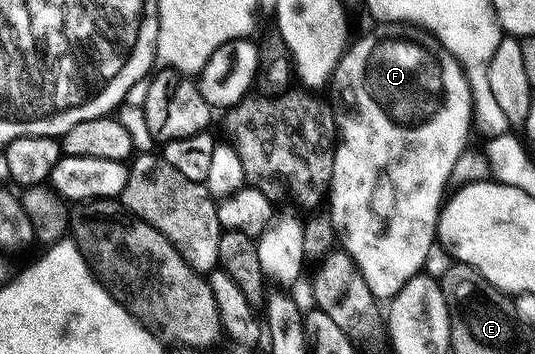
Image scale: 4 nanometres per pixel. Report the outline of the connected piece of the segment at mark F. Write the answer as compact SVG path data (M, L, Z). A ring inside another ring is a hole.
M382 23L374 26L378 27L372 28L367 35L360 36L358 40L355 38L347 46L328 80L328 88L330 87L328 99L334 112L334 126L340 132L340 138L334 148L334 164L332 165L332 177L328 192L328 207L330 203L328 214L341 250L346 251L348 257L352 259L360 277L364 277L368 289L372 289L375 299L389 301L393 299L394 295L400 293L400 289L410 278L425 268L428 253L436 246L438 215L444 206L449 174L452 173L456 159L463 151L467 150L466 138L469 137L470 131L472 135L474 102L470 96L470 86L466 75L462 72L462 67L456 61L456 57L452 57L452 53L448 53L448 49L440 46L438 40L429 31L423 31L421 27L415 27L409 23Z

